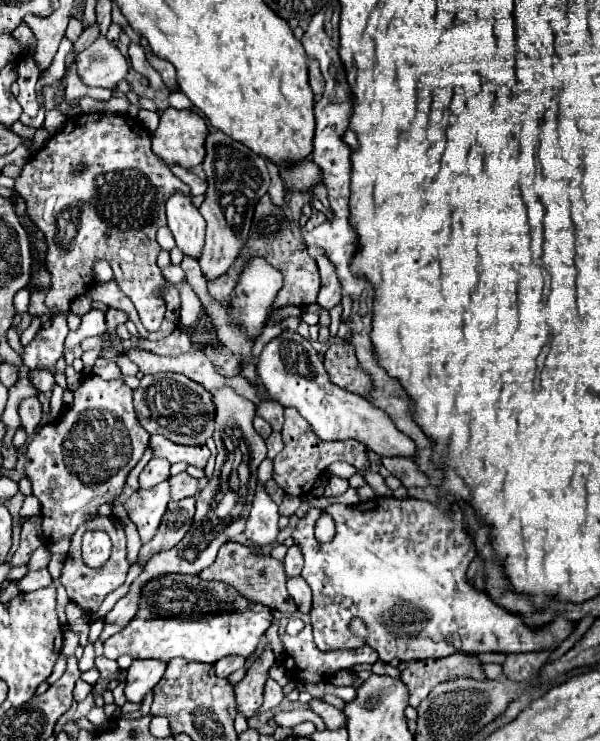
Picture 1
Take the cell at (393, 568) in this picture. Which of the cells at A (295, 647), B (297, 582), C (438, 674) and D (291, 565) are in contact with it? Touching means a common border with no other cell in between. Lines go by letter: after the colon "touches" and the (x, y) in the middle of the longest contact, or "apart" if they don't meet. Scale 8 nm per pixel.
A: touches (340, 649)
B: touches (310, 590)
C: touches (445, 656)
D: touches (302, 556)

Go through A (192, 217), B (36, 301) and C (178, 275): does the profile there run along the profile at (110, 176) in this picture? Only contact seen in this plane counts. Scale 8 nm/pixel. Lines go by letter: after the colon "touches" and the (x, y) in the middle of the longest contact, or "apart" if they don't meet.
A: touches (166, 199)
B: touches (48, 307)
C: touches (169, 279)

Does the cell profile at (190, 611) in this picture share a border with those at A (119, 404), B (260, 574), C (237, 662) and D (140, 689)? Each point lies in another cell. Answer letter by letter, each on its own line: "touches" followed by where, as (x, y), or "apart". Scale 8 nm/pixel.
A: apart
B: touches (239, 592)
C: touches (228, 655)
D: touches (151, 658)

